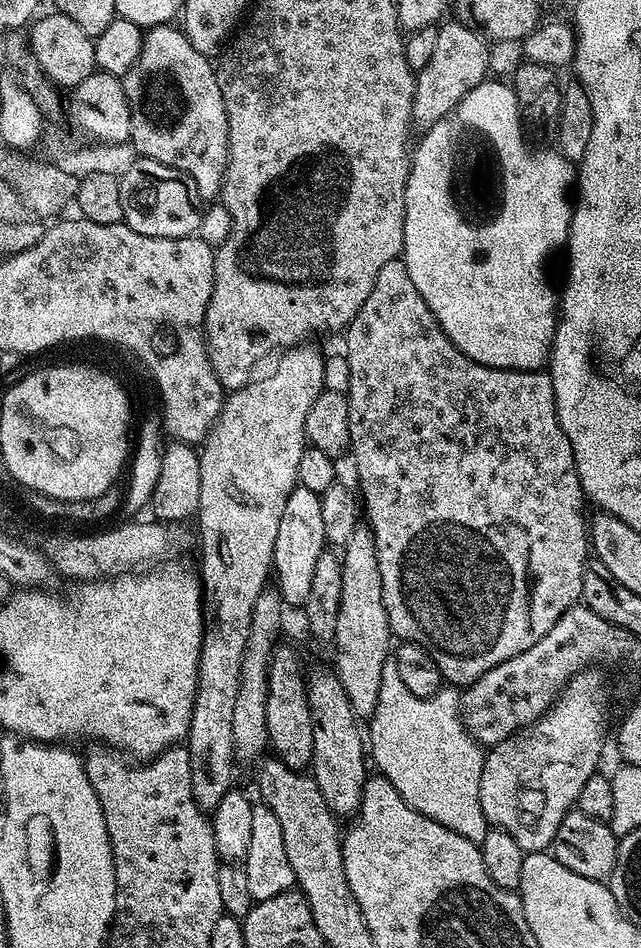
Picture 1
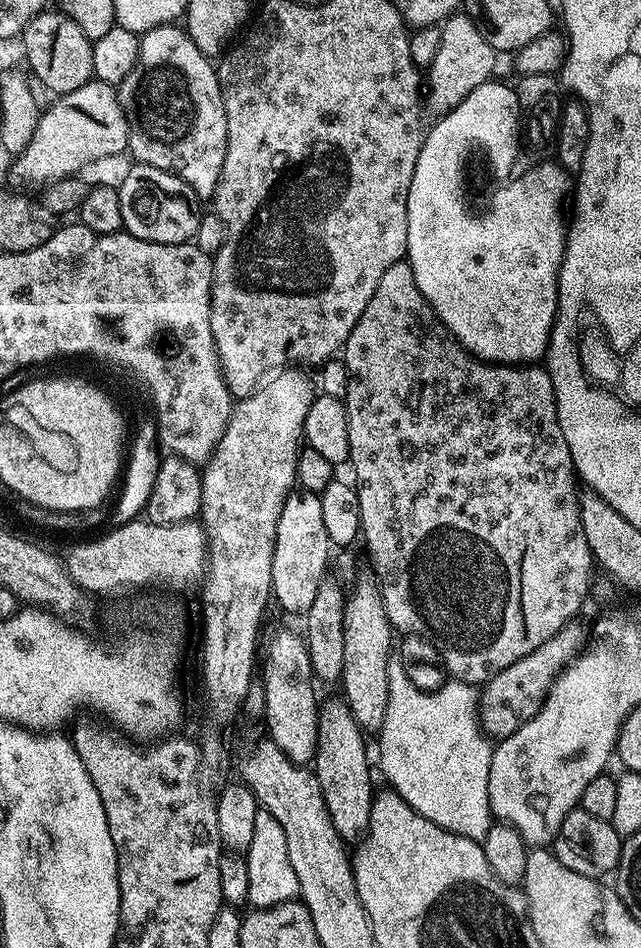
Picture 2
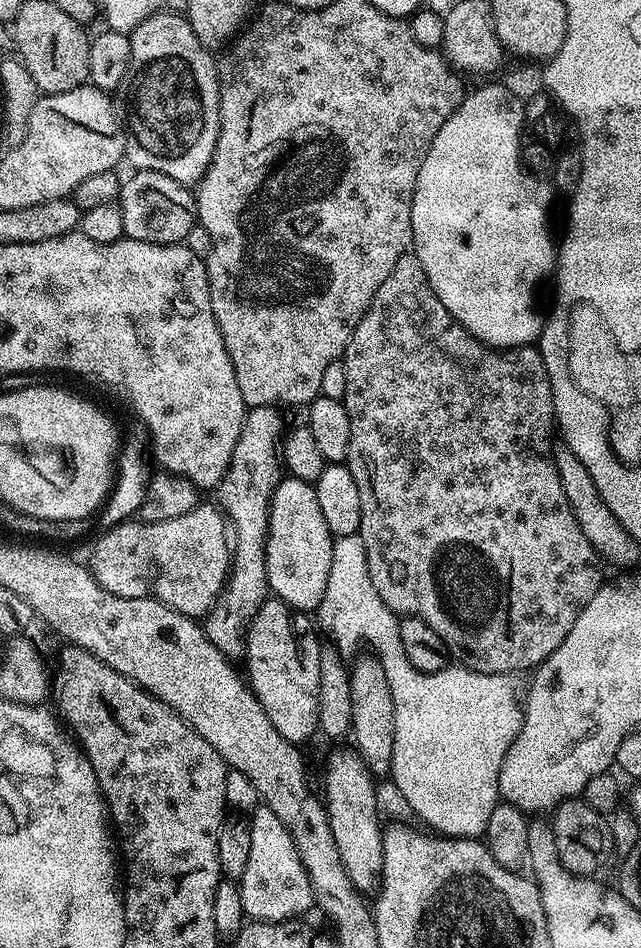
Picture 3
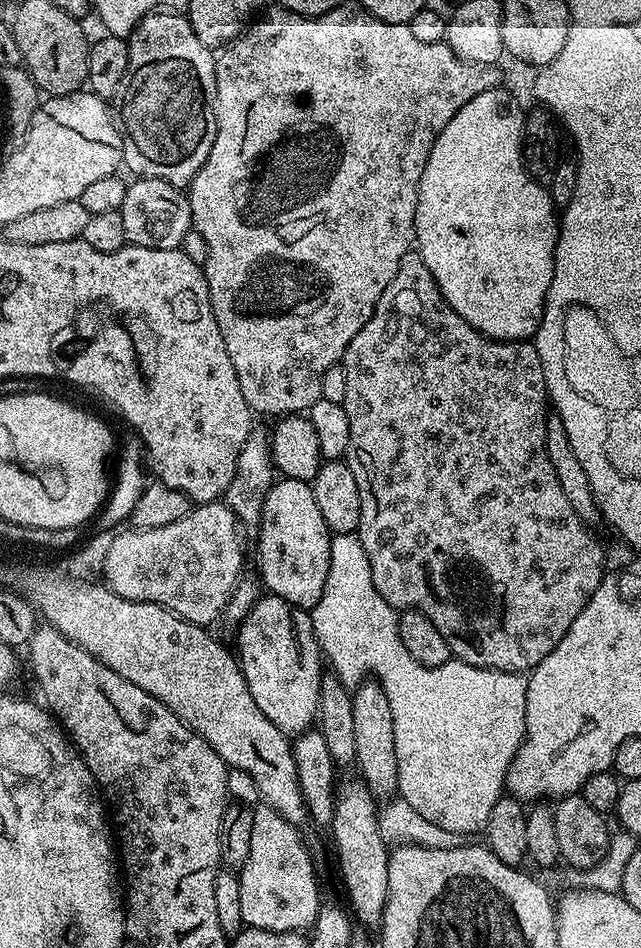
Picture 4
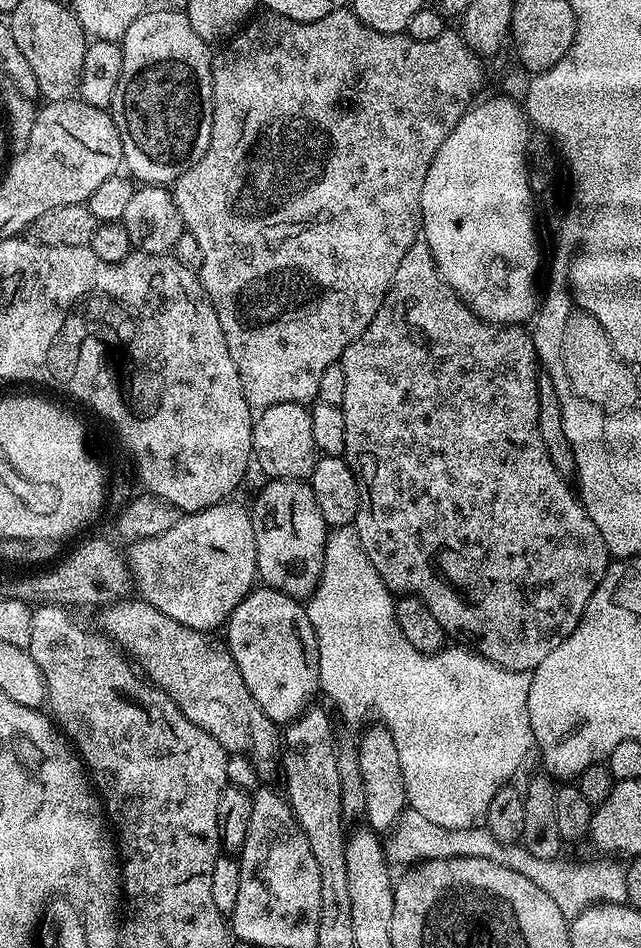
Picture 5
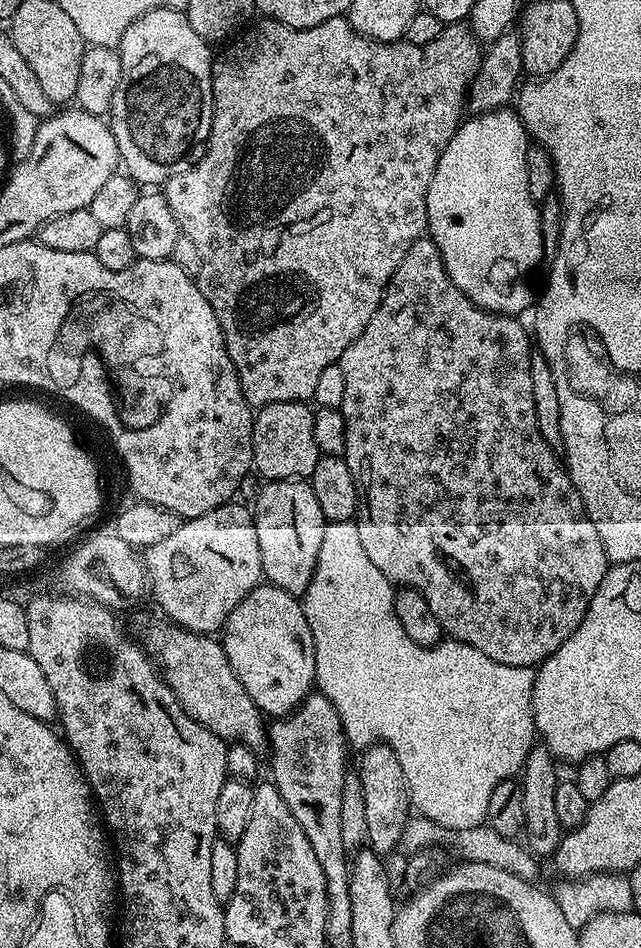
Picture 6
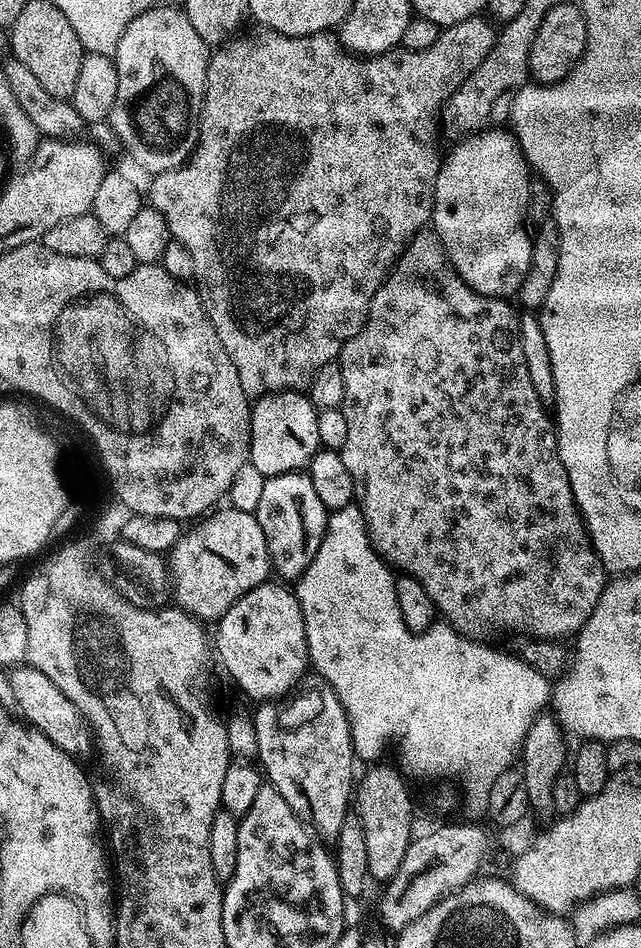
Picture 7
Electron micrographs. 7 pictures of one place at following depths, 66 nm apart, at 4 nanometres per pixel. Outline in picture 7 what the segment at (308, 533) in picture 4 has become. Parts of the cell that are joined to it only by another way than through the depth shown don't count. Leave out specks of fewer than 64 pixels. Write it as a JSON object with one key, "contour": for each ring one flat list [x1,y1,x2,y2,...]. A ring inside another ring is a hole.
{"contour":[[303,471,270,476,263,483,260,497,256,500,256,508,254,507,254,515,258,526,262,526,262,534,266,534,272,572,280,575,281,577,277,577,281,581,295,582,300,579,306,566,314,562,314,554,318,554,318,546,322,546,330,512,322,506,310,478]]}

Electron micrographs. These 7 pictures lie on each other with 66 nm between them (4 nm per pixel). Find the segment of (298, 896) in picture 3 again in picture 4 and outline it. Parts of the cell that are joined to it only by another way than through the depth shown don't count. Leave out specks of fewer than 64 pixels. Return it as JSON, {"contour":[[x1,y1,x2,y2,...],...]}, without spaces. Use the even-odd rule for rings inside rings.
{"contour":[[263,802,252,808,254,826,250,830,250,858,239,869,242,886,244,924,271,932,299,932,315,925,322,903,316,872,304,853,297,825,286,822,282,814]]}

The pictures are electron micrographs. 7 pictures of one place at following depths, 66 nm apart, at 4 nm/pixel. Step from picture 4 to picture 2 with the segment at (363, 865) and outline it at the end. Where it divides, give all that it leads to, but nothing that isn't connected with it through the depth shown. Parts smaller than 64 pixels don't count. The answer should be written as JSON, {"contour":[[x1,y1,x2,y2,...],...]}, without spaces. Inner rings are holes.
{"contour":[[343,702,319,705,320,721,318,722,318,738,314,771,322,786,322,798,326,802,326,810,330,814,330,822,334,822,334,830,345,842,359,841,368,830,370,810,372,809,372,772,368,769,368,752,364,749,365,733,352,716,352,711]]}

